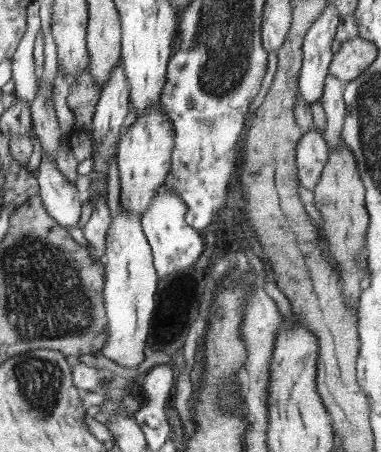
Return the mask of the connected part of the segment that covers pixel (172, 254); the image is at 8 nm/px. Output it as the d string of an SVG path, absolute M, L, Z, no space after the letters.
M165 183L157 189L157 195L153 197L153 203L145 211L142 217L142 228L148 239L153 253L153 265L157 271L159 280L175 271L189 269L195 265L199 255L203 253L203 241L197 229L189 227L185 221L187 205L165 187Z

